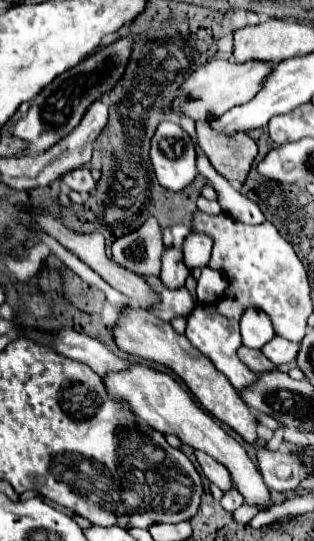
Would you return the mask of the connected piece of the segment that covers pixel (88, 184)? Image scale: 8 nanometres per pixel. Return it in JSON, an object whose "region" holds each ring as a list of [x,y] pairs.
{"region":[[[82,166],[82,168],[76,168],[76,170],[68,172],[68,174],[64,174],[60,180],[62,180],[68,188],[72,188],[72,190],[76,190],[76,192],[80,192],[80,194],[90,194],[90,192],[96,188],[96,182],[94,182],[90,170],[84,168],[84,166]]]}

